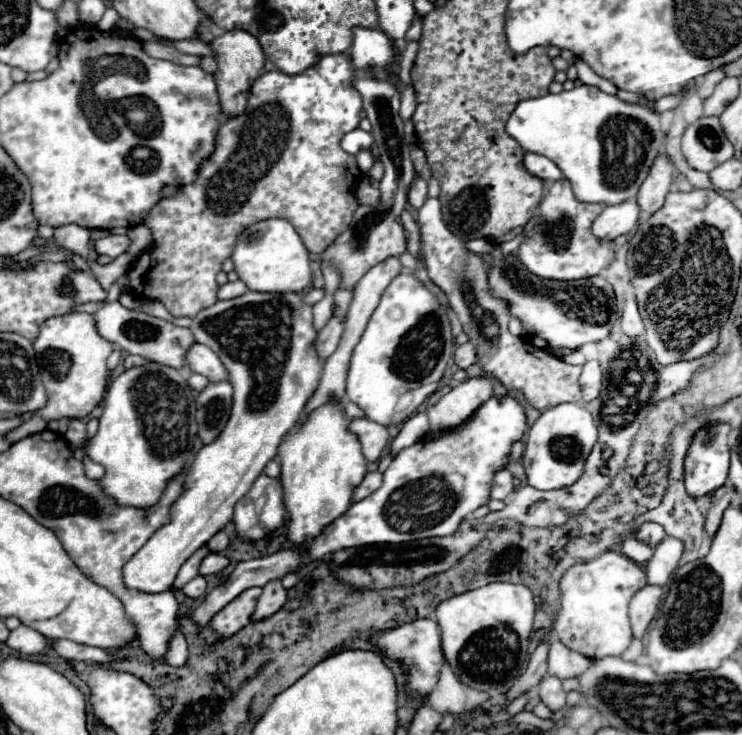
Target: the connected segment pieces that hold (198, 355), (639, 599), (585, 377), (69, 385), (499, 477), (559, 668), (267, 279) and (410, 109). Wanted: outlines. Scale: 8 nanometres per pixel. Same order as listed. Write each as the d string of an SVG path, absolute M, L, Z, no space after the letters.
M192 344L186 352L186 364L198 372L204 374L206 378L210 378L210 382L218 382L218 380L226 380L226 368L224 364L218 360L218 356L206 348L204 344Z
M646 586L634 594L630 602L630 624L634 638L642 638L648 624L658 612L658 604L664 596L664 590L658 586Z
M596 360L586 362L582 366L582 376L580 376L580 386L582 386L582 402L592 402L594 398L598 398L600 390L602 390L602 372Z
M66 314L46 320L34 340L34 352L48 402L44 408L34 412L30 420L4 434L4 438L14 444L30 434L46 430L50 420L86 418L100 404L108 386L108 356L112 350L114 346L96 332L92 314Z
M504 468L500 472L494 474L492 478L492 490L490 490L490 498L500 498L504 500L512 490L514 490L514 484L512 484L512 474Z
M552 642L548 648L548 676L556 676L560 680L574 676L574 672L582 672L590 660L570 648L566 648L562 642Z
M262 220L248 226L232 252L238 278L254 292L302 292L312 284L308 250L288 220Z
M412 86L404 88L402 90L402 106L400 106L400 118L406 122L412 118L414 114L414 108L416 108L416 98L414 98L414 90Z

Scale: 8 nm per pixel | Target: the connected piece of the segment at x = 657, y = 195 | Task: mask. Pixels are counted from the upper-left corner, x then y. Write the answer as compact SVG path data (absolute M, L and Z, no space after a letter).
M658 156L636 196L636 202L644 216L652 216L664 206L664 198L670 192L672 176L674 176L672 162L666 156Z

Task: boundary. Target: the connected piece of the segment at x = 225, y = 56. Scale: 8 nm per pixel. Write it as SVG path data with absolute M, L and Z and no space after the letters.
M230 30L230 32L214 38L212 40L212 50L216 52L218 72L214 74L214 80L218 84L222 110L230 116L236 116L238 112L242 112L242 108L246 108L250 88L252 88L254 80L260 76L260 70L264 68L266 54L264 54L262 44L258 42L258 38L252 36L246 30Z

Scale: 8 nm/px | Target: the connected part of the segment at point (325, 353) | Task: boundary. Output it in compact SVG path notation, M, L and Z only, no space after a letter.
M332 316L330 322L318 332L316 352L318 352L320 360L326 360L326 358L330 358L330 354L334 354L334 350L340 344L342 332L344 332L344 326L342 326L342 322L336 316Z

